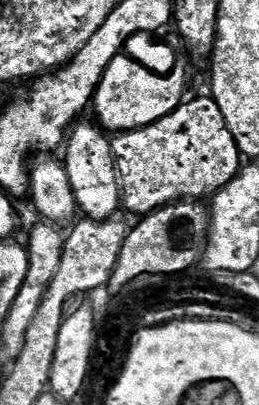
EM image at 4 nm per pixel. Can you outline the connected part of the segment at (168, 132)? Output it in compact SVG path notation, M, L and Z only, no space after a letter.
M203 94L199 96L196 100L188 99L186 102L179 105L177 110L173 110L165 118L161 118L157 122L153 122L149 126L144 128L138 128L132 132L121 132L118 133L111 141L111 149L115 155L115 164L119 167L119 185L123 188L123 202L122 207L124 209L128 208L131 212L136 212L136 217L142 218L149 212L155 212L159 208L164 208L166 204L177 204L180 202L199 202L206 196L206 198L211 198L215 193L226 187L230 180L234 179L238 175L241 169L241 157L239 155L239 147L237 142L233 138L233 134L229 134L229 126L225 126L225 117L221 115L221 106L217 106L217 102L212 100L210 95Z

